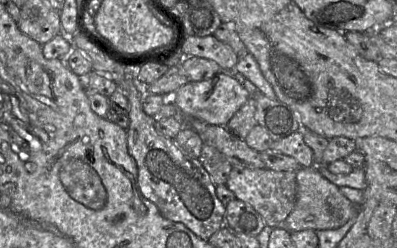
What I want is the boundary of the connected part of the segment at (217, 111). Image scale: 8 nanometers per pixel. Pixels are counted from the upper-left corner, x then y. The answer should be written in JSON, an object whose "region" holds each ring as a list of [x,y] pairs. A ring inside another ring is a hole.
{"region":[[[227,71],[198,82],[188,82],[170,98],[185,119],[197,119],[209,125],[226,126],[233,115],[251,98],[248,91]]]}

